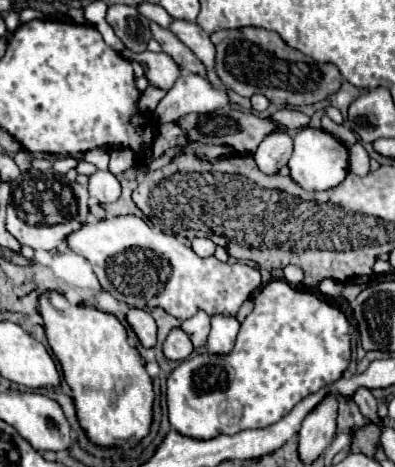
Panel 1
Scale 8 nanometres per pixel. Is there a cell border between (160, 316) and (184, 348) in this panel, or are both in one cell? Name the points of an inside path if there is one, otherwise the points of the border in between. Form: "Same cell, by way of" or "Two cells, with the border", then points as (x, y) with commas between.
Two cells, with the border (159, 347), (164, 343), (164, 340), (166, 340), (168, 334), (174, 328), (180, 327)

